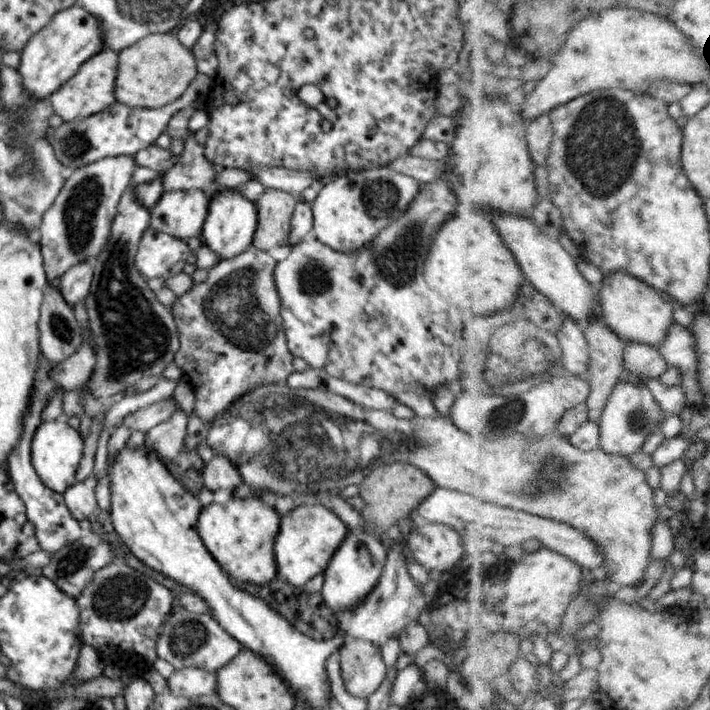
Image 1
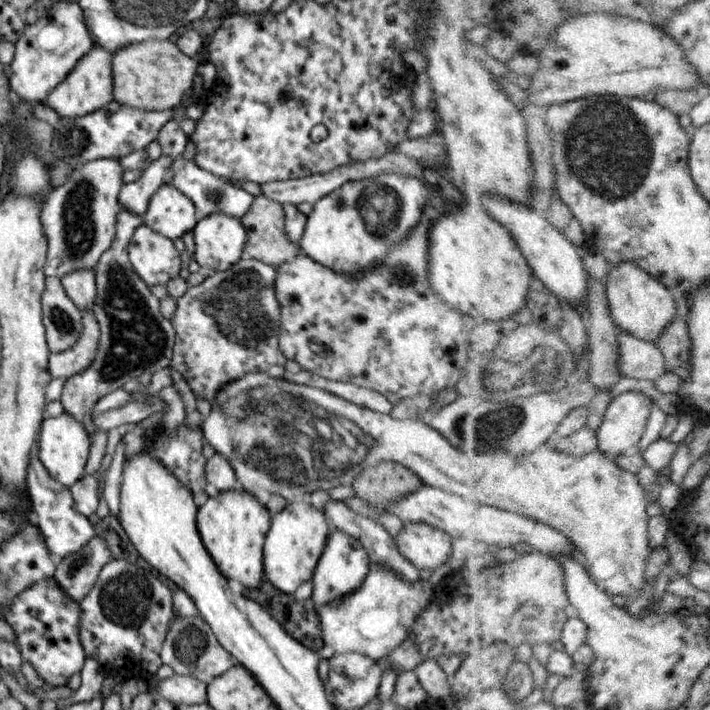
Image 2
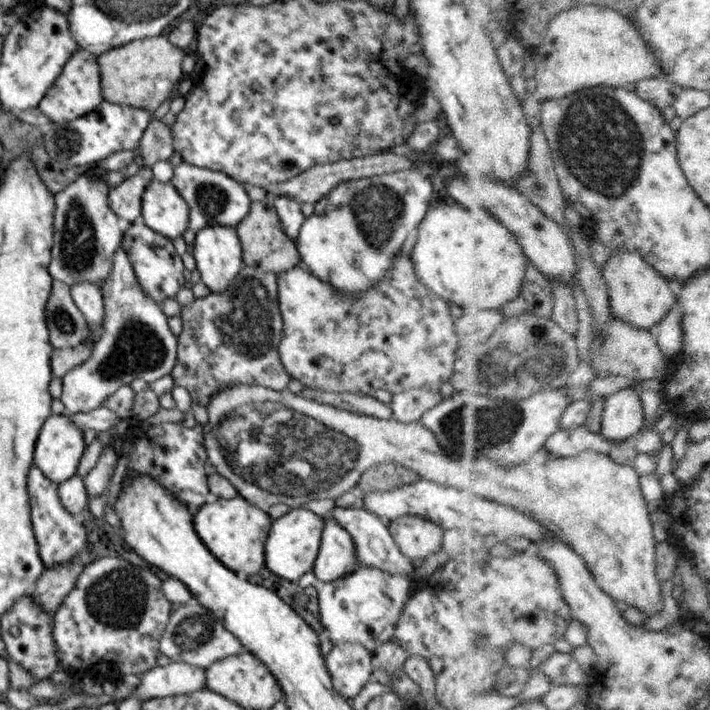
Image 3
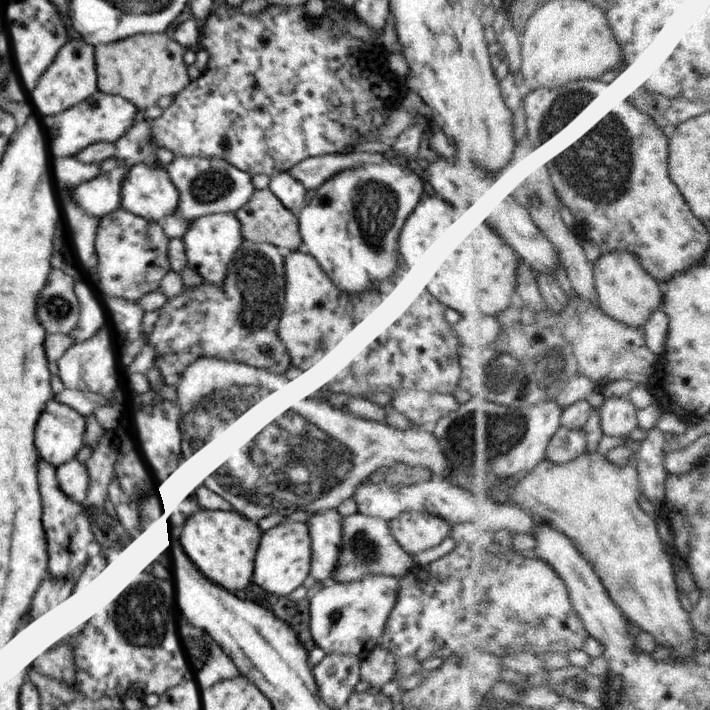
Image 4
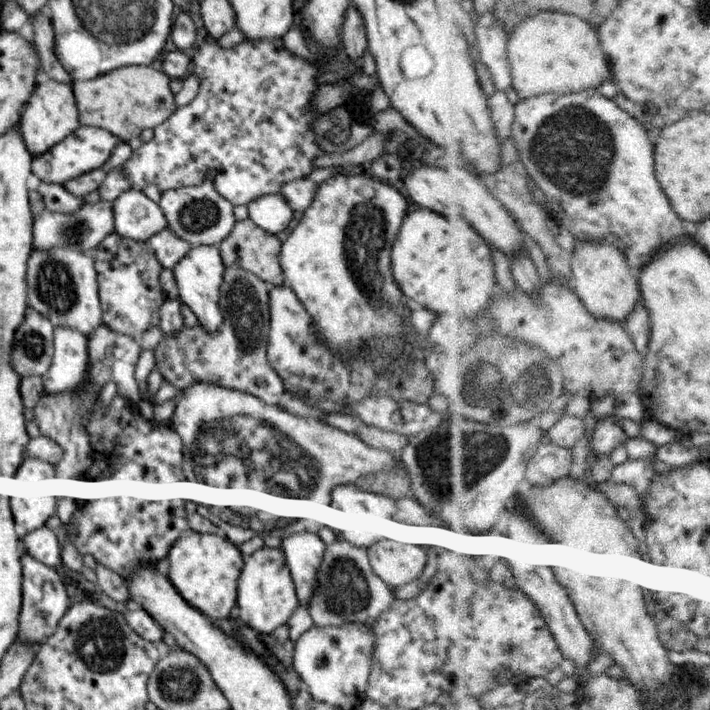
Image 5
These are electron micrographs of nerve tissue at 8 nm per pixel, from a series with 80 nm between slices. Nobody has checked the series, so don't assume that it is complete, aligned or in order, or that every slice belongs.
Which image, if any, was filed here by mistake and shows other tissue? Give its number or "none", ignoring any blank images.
none

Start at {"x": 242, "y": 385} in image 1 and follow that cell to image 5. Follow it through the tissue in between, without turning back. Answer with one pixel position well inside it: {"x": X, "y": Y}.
{"x": 237, "y": 357}

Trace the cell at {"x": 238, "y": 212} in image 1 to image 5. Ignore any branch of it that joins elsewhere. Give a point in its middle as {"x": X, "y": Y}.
{"x": 199, "y": 276}

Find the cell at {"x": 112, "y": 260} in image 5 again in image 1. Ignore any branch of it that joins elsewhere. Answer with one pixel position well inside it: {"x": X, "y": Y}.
{"x": 158, "y": 256}

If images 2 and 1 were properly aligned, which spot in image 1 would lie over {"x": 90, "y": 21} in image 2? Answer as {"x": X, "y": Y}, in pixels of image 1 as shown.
{"x": 89, "y": 26}

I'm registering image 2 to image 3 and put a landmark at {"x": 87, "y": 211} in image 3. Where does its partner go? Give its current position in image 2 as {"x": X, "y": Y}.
{"x": 85, "y": 209}

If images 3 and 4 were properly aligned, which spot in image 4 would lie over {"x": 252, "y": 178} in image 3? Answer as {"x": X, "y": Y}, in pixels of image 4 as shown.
{"x": 253, "y": 166}

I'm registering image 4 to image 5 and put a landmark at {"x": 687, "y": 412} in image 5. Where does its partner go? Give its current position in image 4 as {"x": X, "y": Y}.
{"x": 694, "y": 399}

